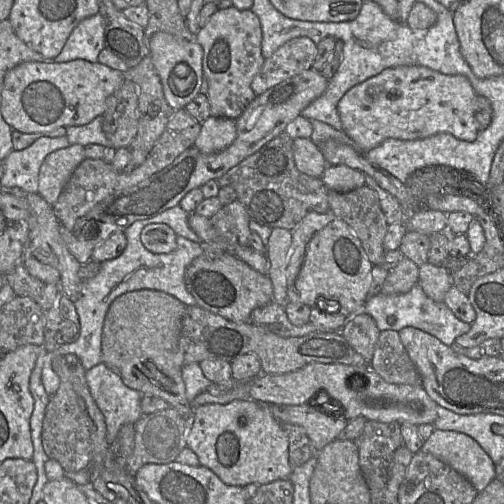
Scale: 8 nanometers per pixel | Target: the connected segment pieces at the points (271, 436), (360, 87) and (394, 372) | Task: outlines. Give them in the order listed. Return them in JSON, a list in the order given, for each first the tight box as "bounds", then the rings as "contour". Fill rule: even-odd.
[{"bounds":[187,398,293,487],"contour":[[[249,398],[193,408],[187,447],[197,455],[200,465],[212,470],[227,485],[244,487],[288,479],[293,471],[289,462],[289,439],[272,415],[270,405]],[[241,417],[246,419],[244,425],[239,423]]]},{"bounds":[338,66,479,153],"contour":[[[398,66],[384,69],[379,74],[353,86],[339,100],[338,114],[341,130],[353,141],[354,146],[366,153],[386,139],[420,140],[438,133],[449,133],[457,139],[474,142],[479,130],[474,115],[478,94],[463,75],[445,75],[424,66]]]},{"bounds":[370,331,422,385],"contour":[[[380,331],[370,367],[386,382],[422,385],[421,375],[410,359],[397,331]]]}]

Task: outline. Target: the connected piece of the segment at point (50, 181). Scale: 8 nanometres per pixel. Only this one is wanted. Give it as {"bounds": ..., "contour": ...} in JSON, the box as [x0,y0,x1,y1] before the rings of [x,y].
{"bounds":[38,144,85,205],"contour":[[[79,144],[54,151],[44,159],[39,171],[38,193],[49,205],[54,205],[84,159],[85,147]]]}

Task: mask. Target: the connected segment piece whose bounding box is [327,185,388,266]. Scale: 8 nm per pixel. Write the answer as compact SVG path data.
M364 185L349 192L328 190L327 196L329 211L351 227L354 234L359 238L372 265L380 265L386 253L383 242L388 224L376 192Z

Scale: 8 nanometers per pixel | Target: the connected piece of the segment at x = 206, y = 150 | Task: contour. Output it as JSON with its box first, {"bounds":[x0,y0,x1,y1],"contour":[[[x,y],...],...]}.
{"bounds":[194,116,236,154],"contour":[[[210,116],[201,123],[194,147],[204,154],[213,154],[229,147],[236,137],[236,120]]]}

